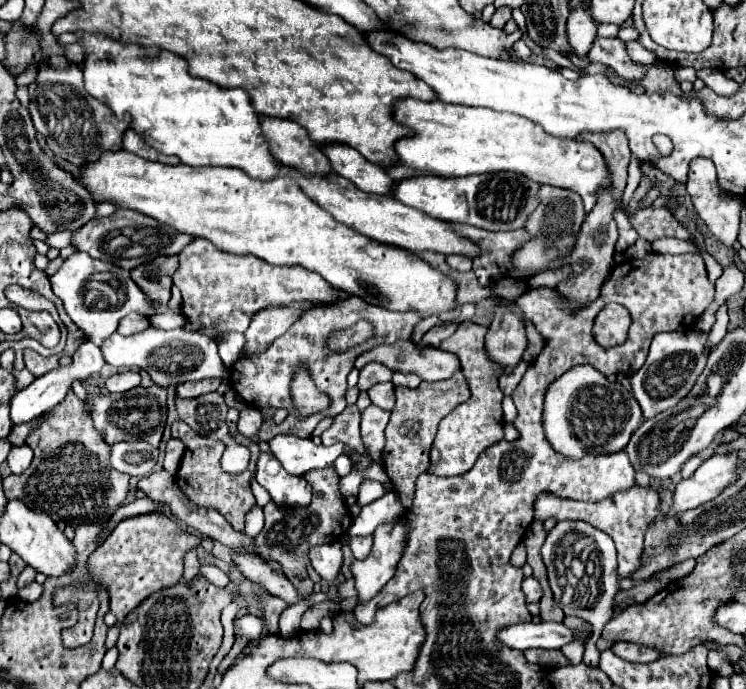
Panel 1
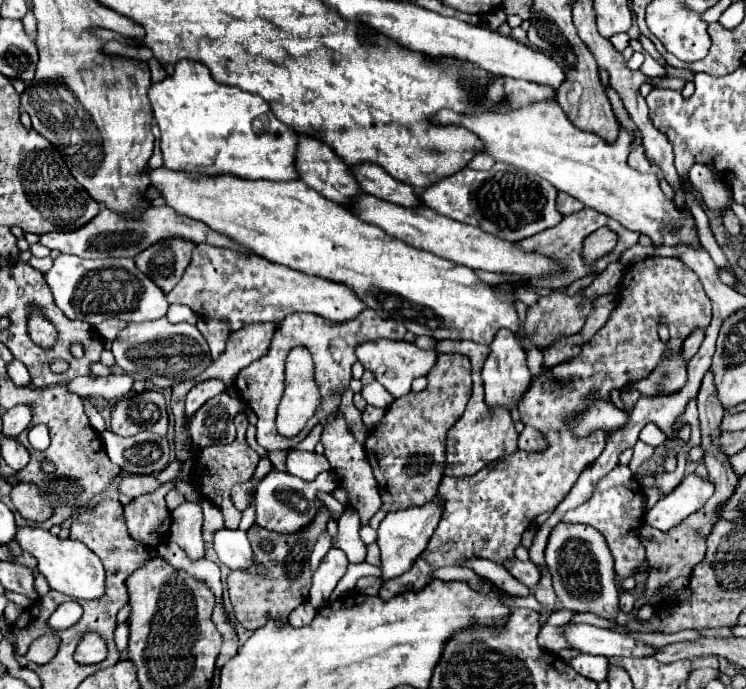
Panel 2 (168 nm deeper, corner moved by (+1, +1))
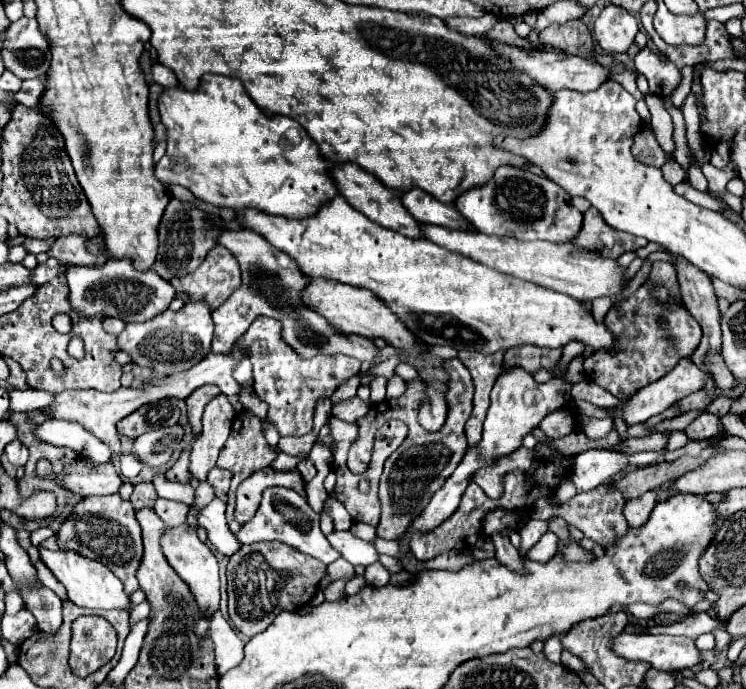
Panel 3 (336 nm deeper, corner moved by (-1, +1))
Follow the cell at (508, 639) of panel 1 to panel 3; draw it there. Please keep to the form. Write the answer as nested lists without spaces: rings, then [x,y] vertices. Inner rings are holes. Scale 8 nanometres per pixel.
[[[620,633],[612,639],[612,651],[628,661],[646,661],[656,671],[686,669],[700,661],[700,653],[692,639],[672,635]]]

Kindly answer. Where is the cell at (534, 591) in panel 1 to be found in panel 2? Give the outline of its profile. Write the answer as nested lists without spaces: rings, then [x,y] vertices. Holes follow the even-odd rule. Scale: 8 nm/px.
[[[508,559],[508,561],[504,561],[504,567],[512,577],[516,577],[520,583],[524,583],[530,589],[540,581],[540,571],[532,561]]]

